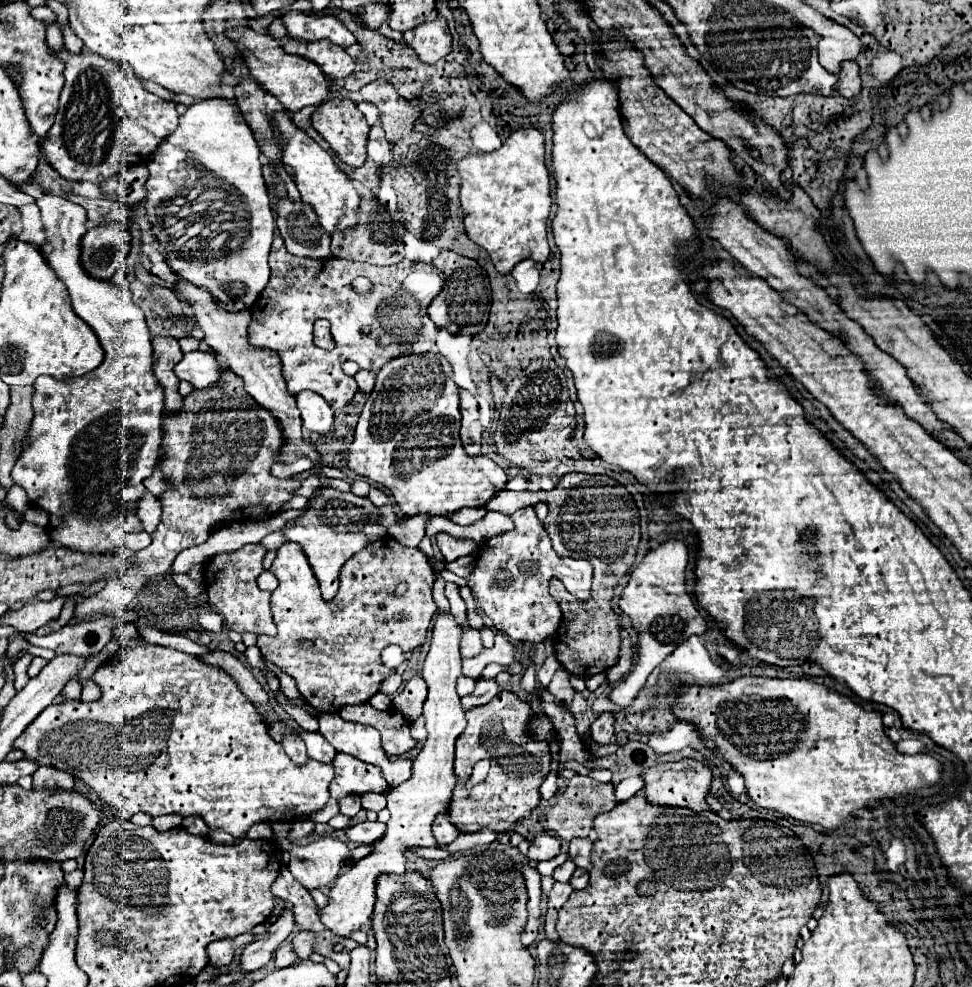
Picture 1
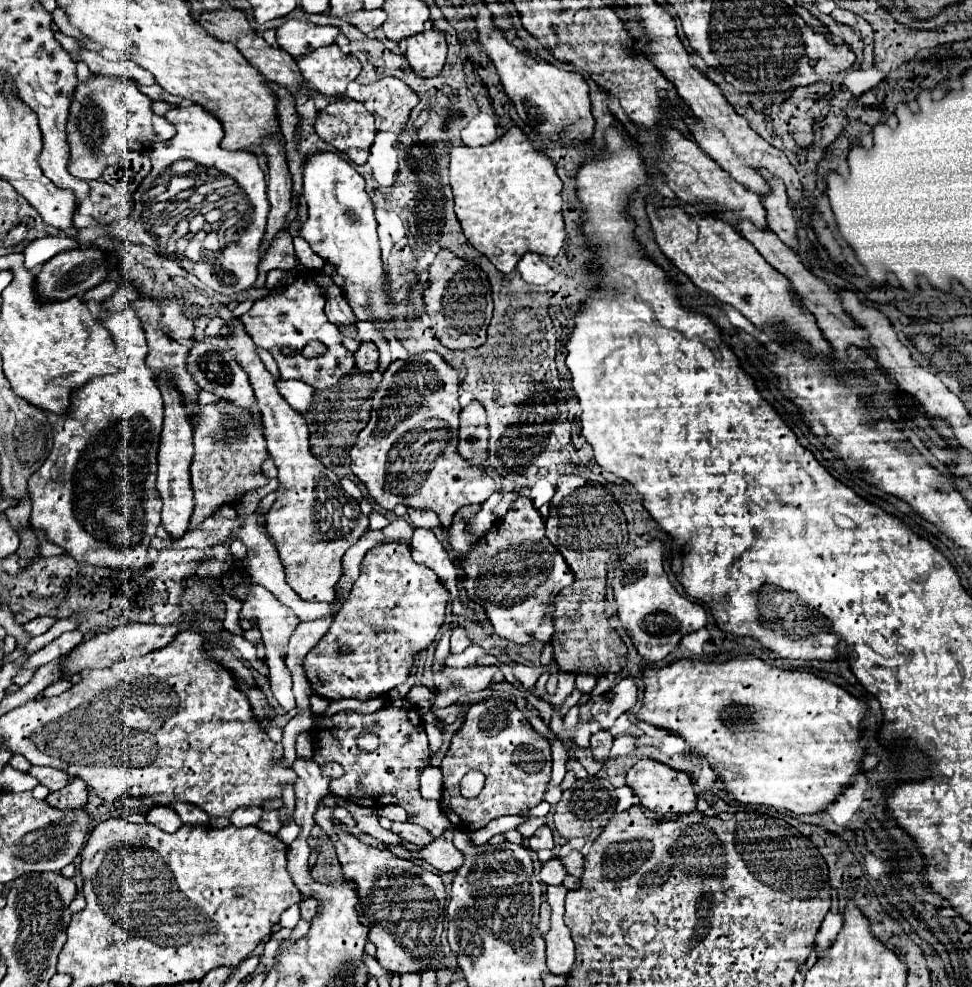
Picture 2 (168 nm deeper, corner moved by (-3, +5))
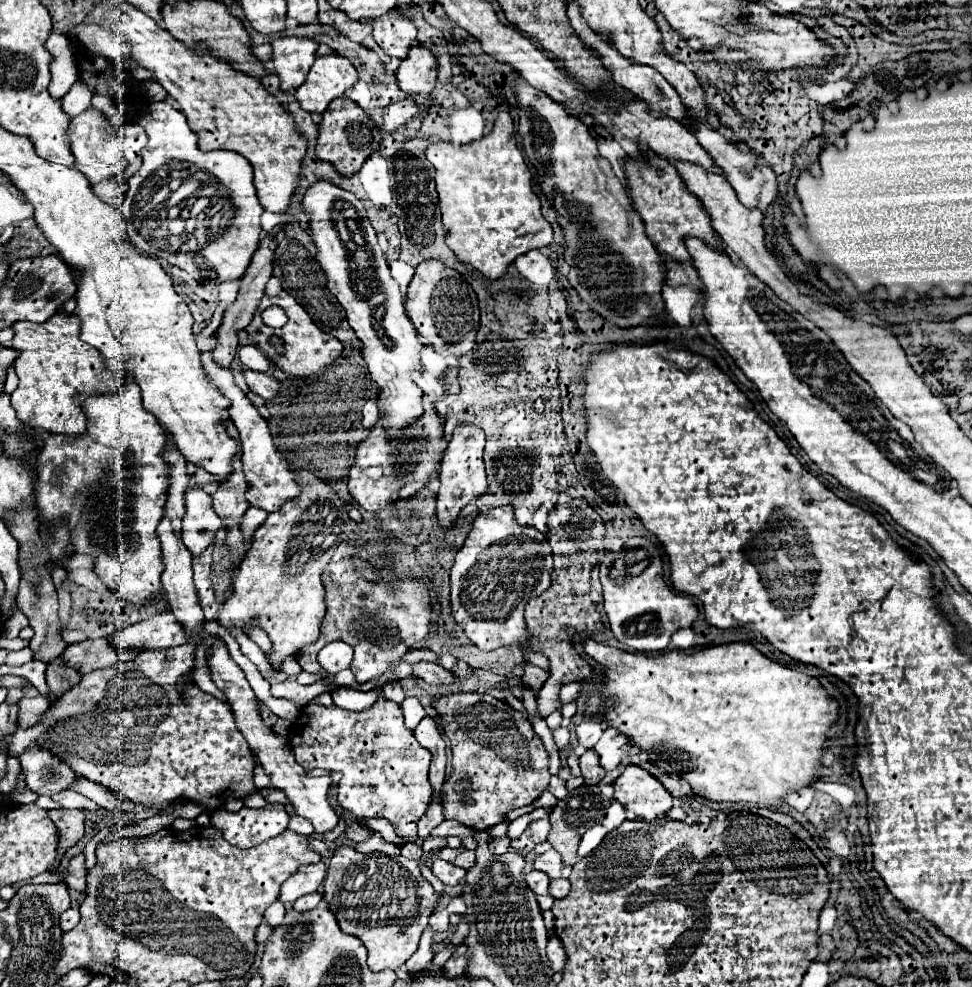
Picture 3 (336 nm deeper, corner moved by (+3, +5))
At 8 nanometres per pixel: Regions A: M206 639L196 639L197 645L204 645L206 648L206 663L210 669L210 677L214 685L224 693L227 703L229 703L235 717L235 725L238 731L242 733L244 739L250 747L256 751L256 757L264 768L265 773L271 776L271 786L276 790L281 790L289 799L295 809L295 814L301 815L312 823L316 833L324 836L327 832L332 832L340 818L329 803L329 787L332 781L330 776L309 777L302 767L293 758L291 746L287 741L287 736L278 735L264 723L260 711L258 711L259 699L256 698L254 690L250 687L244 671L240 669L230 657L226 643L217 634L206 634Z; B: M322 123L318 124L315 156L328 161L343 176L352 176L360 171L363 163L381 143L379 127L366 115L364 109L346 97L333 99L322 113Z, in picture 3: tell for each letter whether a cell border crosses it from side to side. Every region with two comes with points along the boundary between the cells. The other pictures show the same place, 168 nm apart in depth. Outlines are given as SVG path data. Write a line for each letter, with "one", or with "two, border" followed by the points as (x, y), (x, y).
A: one
B: one

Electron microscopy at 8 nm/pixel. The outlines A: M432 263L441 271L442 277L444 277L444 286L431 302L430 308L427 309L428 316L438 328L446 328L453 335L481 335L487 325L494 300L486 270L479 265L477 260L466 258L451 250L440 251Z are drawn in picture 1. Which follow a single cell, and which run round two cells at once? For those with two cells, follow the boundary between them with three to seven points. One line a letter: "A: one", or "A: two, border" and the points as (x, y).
A: one

